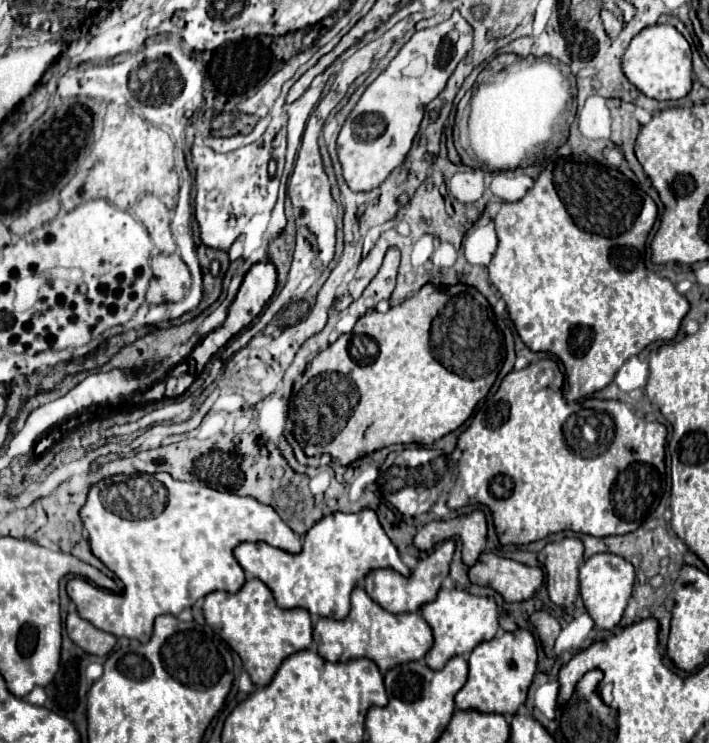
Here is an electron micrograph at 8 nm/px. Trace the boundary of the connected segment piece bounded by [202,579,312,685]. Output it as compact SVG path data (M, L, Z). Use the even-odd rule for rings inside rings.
M250 579L238 593L212 591L204 597L202 607L206 623L218 631L218 635L242 657L244 669L248 671L254 685L268 685L272 673L280 667L280 661L288 653L312 647L312 619L302 607L282 609L276 605L272 591L260 581Z

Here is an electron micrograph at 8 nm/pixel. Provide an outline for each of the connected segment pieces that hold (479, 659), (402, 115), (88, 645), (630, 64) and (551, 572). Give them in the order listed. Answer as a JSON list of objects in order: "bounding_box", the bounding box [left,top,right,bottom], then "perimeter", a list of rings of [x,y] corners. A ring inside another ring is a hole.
[{"bounding_box":[456,629,536,715],"perimeter":[[[528,629],[504,631],[500,637],[478,643],[468,657],[468,679],[456,693],[458,709],[476,709],[482,713],[514,715],[526,701],[528,687],[536,673],[536,641]]]},{"bounding_box":[338,11,472,191],"perimeter":[[[454,11],[448,21],[416,31],[390,65],[366,87],[338,135],[338,159],[352,191],[372,191],[404,163],[426,105],[446,87],[448,77],[470,49],[472,25]]]},{"bounding_box":[66,613,116,655],"perimeter":[[[68,613],[66,617],[66,633],[68,637],[92,655],[108,655],[116,643],[116,637],[96,629],[90,621],[82,619],[78,613]]]},{"bounding_box":[622,25,692,101],"perimeter":[[[650,25],[642,29],[624,53],[622,69],[632,85],[658,101],[682,99],[692,89],[692,51],[684,35],[672,25]]]},{"bounding_box":[538,537,584,607],"perimeter":[[[576,537],[552,541],[538,553],[538,561],[548,573],[550,599],[556,605],[568,607],[578,597],[578,569],[582,559],[584,545]]]}]

